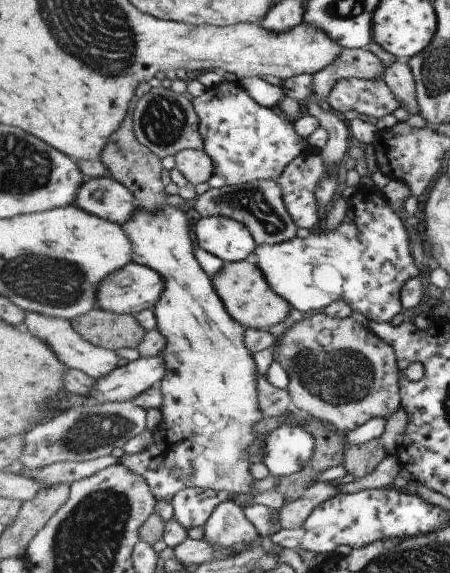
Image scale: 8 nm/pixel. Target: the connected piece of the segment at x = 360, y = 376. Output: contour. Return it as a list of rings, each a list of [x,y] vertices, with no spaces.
[[[325,311],[313,313],[312,316],[293,323],[289,330],[279,339],[277,360],[289,373],[291,397],[293,406],[302,414],[308,414],[314,419],[331,423],[343,434],[355,431],[365,425],[373,417],[385,417],[397,413],[401,401],[401,382],[417,382],[424,375],[421,362],[411,363],[401,371],[397,363],[397,352],[392,344],[387,343],[367,326],[359,324],[350,315],[345,319],[325,315]]]

